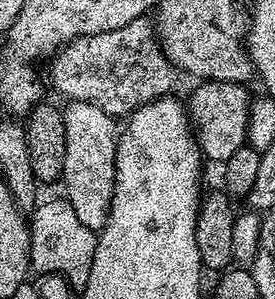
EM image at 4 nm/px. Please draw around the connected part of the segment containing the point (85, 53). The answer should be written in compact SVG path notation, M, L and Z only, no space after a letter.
M145 16L111 32L88 34L66 42L53 55L48 66L48 85L53 85L65 100L90 102L114 116L128 116L154 98L168 95L177 73L161 49L154 23Z

